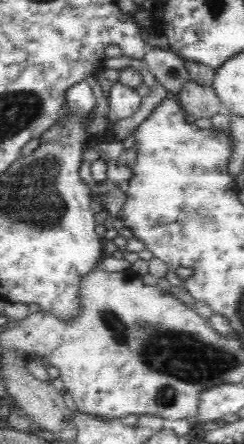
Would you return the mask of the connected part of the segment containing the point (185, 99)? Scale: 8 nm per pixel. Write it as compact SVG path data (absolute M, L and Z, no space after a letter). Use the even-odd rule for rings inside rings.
M187 82L178 93L178 100L190 120L211 119L222 112L215 90L195 82Z

